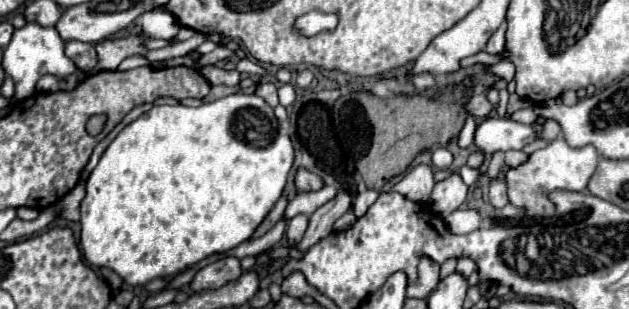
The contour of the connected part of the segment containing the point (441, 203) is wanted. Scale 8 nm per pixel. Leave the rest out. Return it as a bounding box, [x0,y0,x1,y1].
[429,173,469,217]

